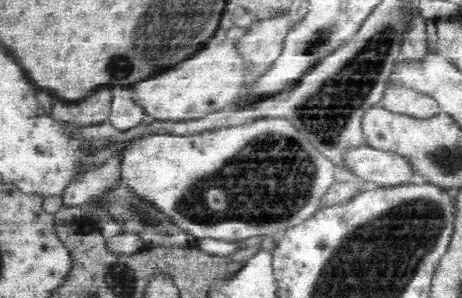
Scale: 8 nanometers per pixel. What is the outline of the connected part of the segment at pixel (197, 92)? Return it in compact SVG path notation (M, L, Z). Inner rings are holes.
M211 37L194 57L176 64L174 69L147 77L131 86L132 100L136 100L146 114L160 121L188 121L209 113L230 108L244 91L246 60L238 55L236 40Z

